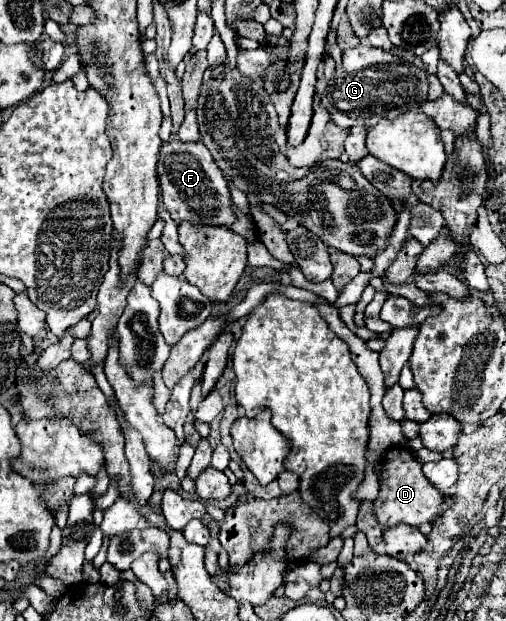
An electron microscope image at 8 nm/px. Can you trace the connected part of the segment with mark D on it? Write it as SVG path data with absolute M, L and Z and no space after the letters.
M396 445L384 453L384 457L382 457L382 487L380 487L378 499L374 501L376 519L384 529L392 527L392 525L400 525L400 523L414 525L414 527L420 527L424 523L432 523L448 507L446 499L448 497L442 495L426 479L426 475L422 473L422 463L414 457L412 451Z

